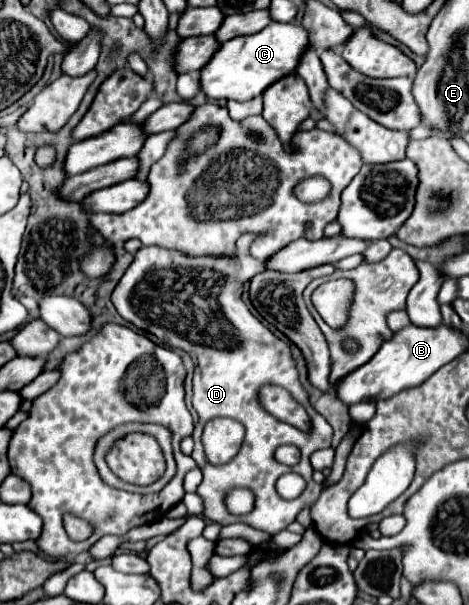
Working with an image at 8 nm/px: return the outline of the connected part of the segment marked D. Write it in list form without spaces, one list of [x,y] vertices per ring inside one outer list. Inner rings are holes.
[[[238,245],[240,255],[234,259],[190,259],[182,257],[182,253],[170,253],[168,249],[142,247],[112,291],[112,303],[128,323],[152,333],[170,347],[186,351],[194,361],[198,361],[194,377],[194,409],[198,411],[198,423],[194,425],[194,457],[204,475],[202,485],[198,485],[196,489],[204,503],[204,517],[220,525],[246,523],[274,535],[286,529],[302,509],[312,507],[318,501],[322,487],[312,481],[308,459],[316,449],[330,447],[332,427],[308,403],[308,395],[298,381],[298,371],[288,345],[272,335],[242,301],[242,285],[250,277],[254,277],[254,273],[265,270],[263,262],[250,256],[249,248]],[[264,383],[282,385],[284,389],[288,389],[290,395],[310,415],[312,429],[300,431],[268,415],[256,401],[258,387]],[[214,417],[236,419],[246,429],[238,455],[226,465],[204,463],[200,435],[204,423]],[[280,445],[296,445],[302,455],[300,463],[294,467],[280,465],[274,459],[274,451]],[[284,473],[298,473],[300,477],[304,477],[306,489],[298,499],[286,501],[276,493],[276,479]],[[236,487],[250,489],[256,497],[254,509],[246,515],[232,515],[226,509],[224,497]]]

